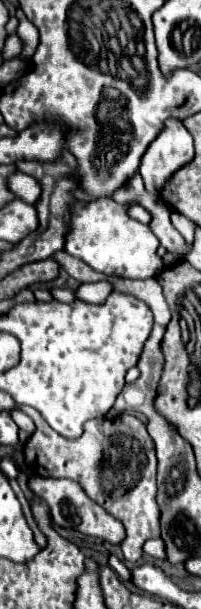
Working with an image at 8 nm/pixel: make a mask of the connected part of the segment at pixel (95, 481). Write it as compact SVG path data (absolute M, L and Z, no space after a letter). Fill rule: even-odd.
M23 406L21 410L35 422L35 432L23 446L24 460L31 467L31 472L39 476L71 478L79 482L87 496L91 496L109 514L123 522L127 530L127 538L120 544L124 559L127 562L139 561L145 540L159 538L161 532L161 512L155 500L155 444L145 424L131 414L121 414L117 420L89 420L79 438L67 440L53 428L49 428L49 424L45 424L35 408Z

